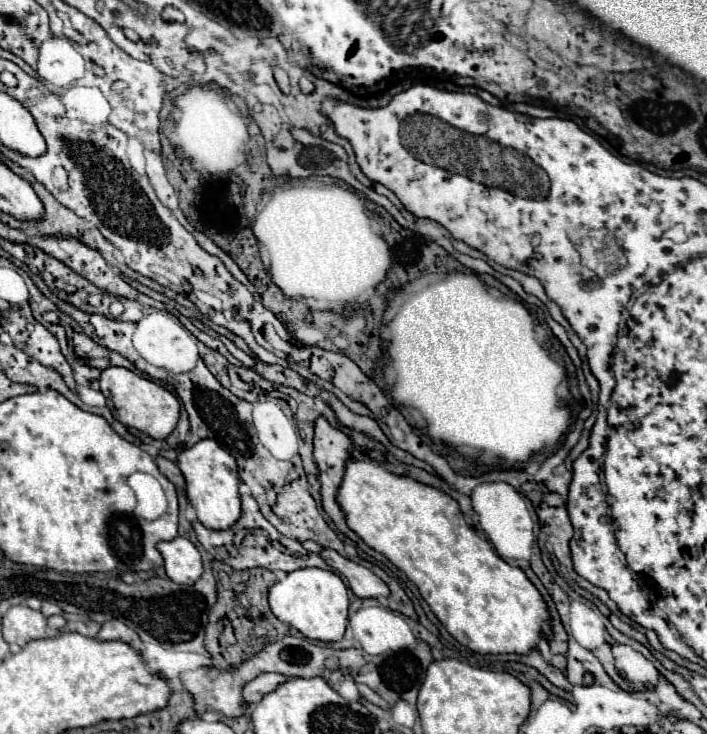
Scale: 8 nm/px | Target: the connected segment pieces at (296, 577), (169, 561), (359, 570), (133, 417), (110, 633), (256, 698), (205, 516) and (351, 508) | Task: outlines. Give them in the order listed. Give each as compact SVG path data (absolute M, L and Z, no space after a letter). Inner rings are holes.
M302 568L290 572L284 580L276 582L268 590L268 604L280 622L296 628L306 638L336 642L344 636L348 624L348 592L342 578L330 570Z
M176 536L170 542L158 542L156 548L164 558L166 576L176 584L194 584L202 576L202 556L196 546Z
M324 550L320 554L326 564L338 572L340 576L344 576L348 580L348 586L350 590L358 596L358 598L388 598L390 596L390 590L388 586L374 574L370 572L368 568L340 556L336 550Z
M106 368L102 370L100 384L106 384L112 396L112 404L116 408L116 420L120 420L124 426L136 428L154 440L164 440L178 424L180 416L180 402L174 394L164 390L162 386L154 384L152 380L146 380L128 368Z
M120 620L104 622L102 624L102 630L98 634L98 640L120 640L120 642L126 642L128 646L132 646L138 652L144 650L144 644L138 638L138 634L134 630L130 630L128 626L124 626Z
M260 674L258 678L254 678L252 682L248 682L242 688L242 700L244 700L244 704L250 706L250 704L260 702L262 696L270 694L272 690L276 690L276 686L280 682L284 682L284 680L288 680L288 678L282 676L282 674Z
M200 440L180 454L178 466L186 478L186 494L198 514L198 520L212 530L232 528L240 518L240 476L236 460L214 440Z
M348 460L338 490L338 502L346 514L348 526L418 586L430 610L460 644L476 654L530 654L538 648L540 634L546 632L552 620L542 594L526 578L522 568L506 564L488 540L476 536L474 528L468 526L458 510L458 502L446 492L412 478L394 476L384 466L372 464L370 460Z

